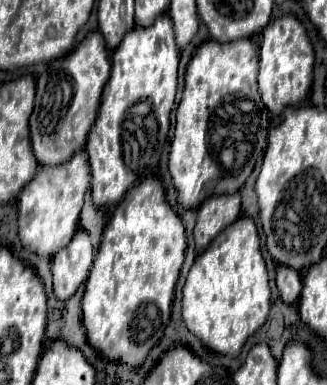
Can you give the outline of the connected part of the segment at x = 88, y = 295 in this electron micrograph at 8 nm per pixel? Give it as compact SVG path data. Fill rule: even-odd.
M145 179L145 183L133 187L113 211L85 283L81 305L89 345L105 359L123 361L131 369L141 367L149 351L161 341L171 317L185 247L185 227L179 215L167 205L159 179Z

